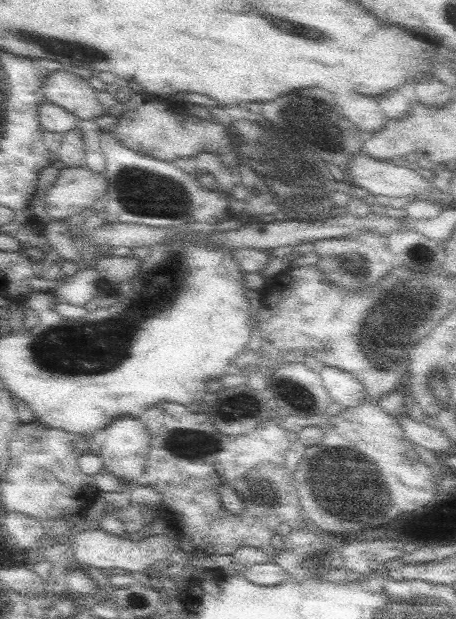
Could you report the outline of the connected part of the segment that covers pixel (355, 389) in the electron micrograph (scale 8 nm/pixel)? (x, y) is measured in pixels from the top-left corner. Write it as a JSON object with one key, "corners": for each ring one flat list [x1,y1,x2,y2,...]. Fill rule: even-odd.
{"corners":[[325,366,321,372,324,386,332,398,332,403,352,409,366,401,366,389,363,382,348,371,338,367]]}

